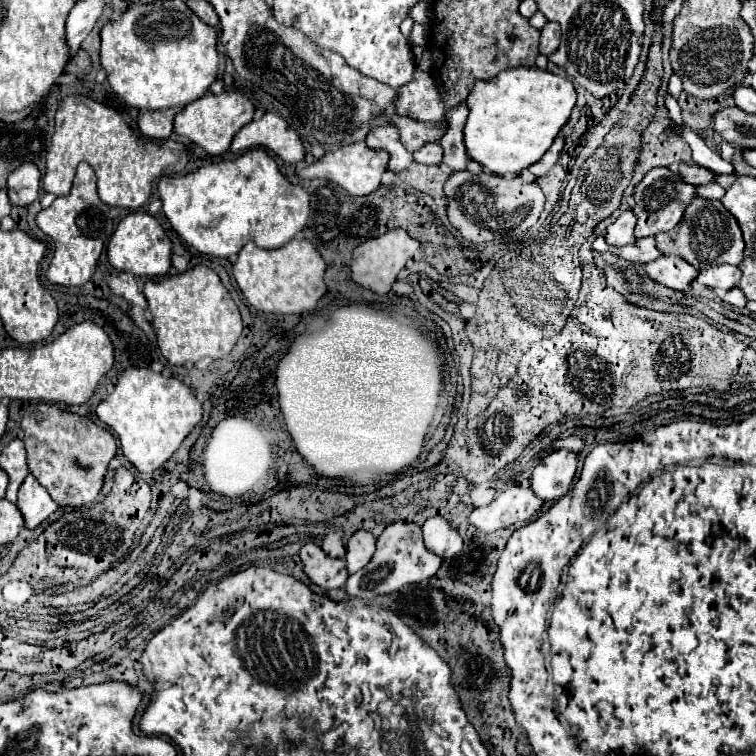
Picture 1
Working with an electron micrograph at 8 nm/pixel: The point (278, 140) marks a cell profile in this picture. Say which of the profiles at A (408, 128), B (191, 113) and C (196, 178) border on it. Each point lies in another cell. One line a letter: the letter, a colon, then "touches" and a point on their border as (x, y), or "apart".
A: apart
B: touches (238, 131)
C: touches (251, 149)

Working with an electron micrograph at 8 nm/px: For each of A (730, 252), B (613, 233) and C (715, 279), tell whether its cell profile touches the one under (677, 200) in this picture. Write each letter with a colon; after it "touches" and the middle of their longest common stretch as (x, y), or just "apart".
A: touches (680, 218)
B: touches (635, 223)
C: apart

